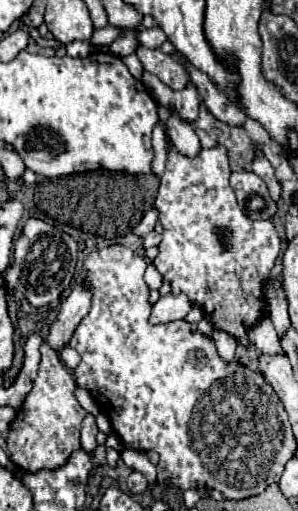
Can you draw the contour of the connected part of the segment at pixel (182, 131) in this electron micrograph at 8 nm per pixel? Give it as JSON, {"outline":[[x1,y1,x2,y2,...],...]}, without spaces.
{"outline":[[170,114,168,130,170,130,172,144,176,146,176,150,182,156,190,156,190,158,198,156,198,150,202,150,202,146,200,146,200,140,198,140,192,124,180,120,176,114]]}

